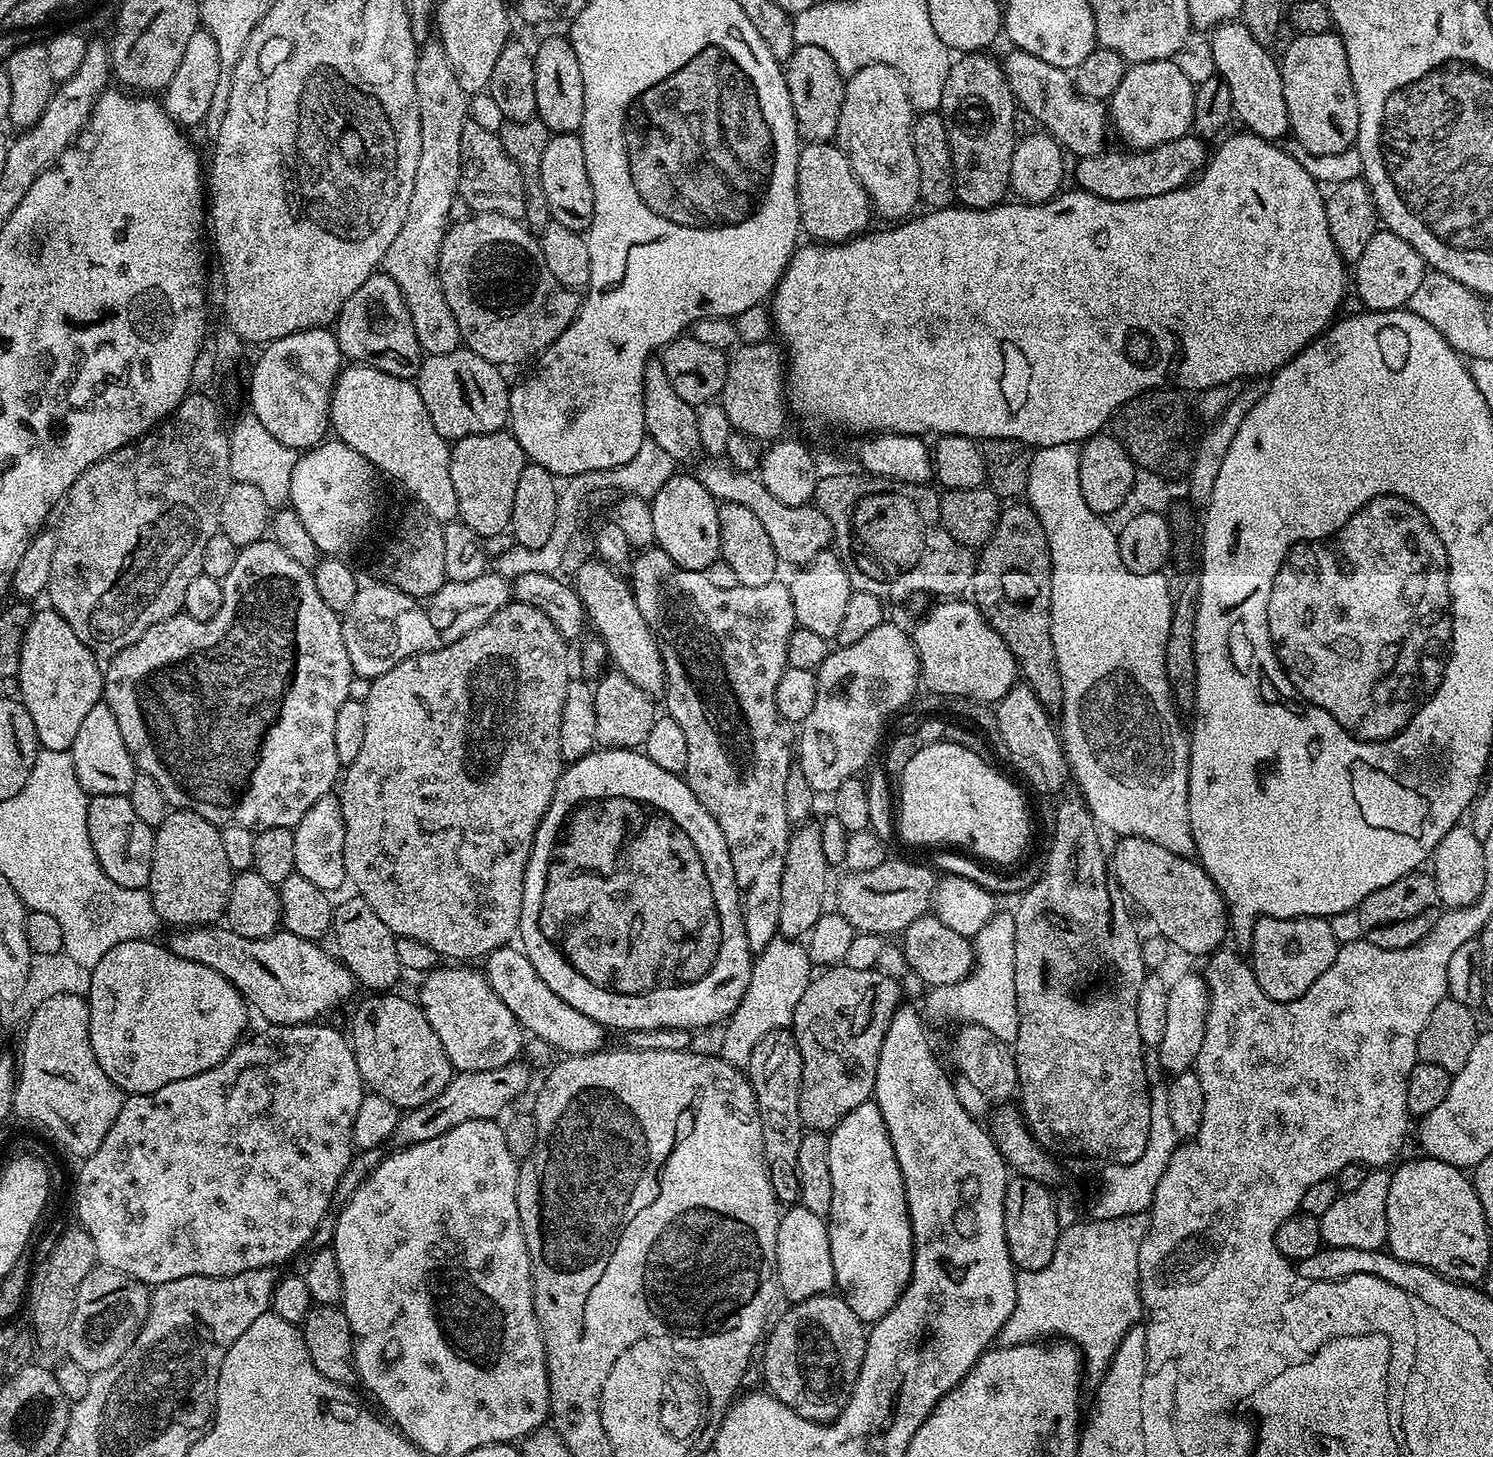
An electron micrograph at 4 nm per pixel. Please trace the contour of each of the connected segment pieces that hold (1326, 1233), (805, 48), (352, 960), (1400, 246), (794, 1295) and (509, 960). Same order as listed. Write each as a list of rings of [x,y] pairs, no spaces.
[[[1388,1170],[1365,1171],[1361,1184],[1349,1192],[1341,1192],[1340,1196],[1326,1210],[1326,1214],[1318,1217],[1320,1221],[1321,1241],[1329,1248],[1349,1248],[1350,1250],[1380,1250],[1387,1245],[1388,1227],[1386,1226],[1386,1194],[1390,1194],[1390,1178],[1392,1172]]]
[[[809,44],[797,45],[783,69],[801,141],[810,144],[829,143],[838,130],[838,114],[844,101],[845,73],[838,70],[834,58],[826,50]]]
[[[352,894],[349,900],[337,903],[332,909],[330,936],[336,939],[335,955],[348,967],[361,989],[368,988],[364,990],[372,994],[384,994],[395,989],[392,987],[402,975],[396,945],[398,938],[392,933],[390,926],[386,926],[386,922],[382,922],[382,918],[374,914],[370,902],[366,902],[358,894]]]
[[[1378,230],[1374,238],[1362,249],[1362,258],[1354,262],[1356,268],[1356,292],[1365,309],[1370,312],[1389,312],[1395,308],[1405,307],[1414,290],[1421,285],[1426,273],[1423,258],[1398,234],[1387,230]]]
[[[803,1206],[789,1207],[781,1215],[776,1239],[776,1283],[788,1302],[827,1296],[836,1288],[825,1217],[814,1214]]]
[[[505,946],[494,950],[483,964],[482,971],[488,977],[494,994],[498,994],[502,1002],[506,1002],[510,1014],[514,1014],[525,1033],[531,1034],[537,1040],[543,1040],[550,1049],[556,1052],[558,1050],[564,1056],[585,1056],[605,1047],[604,1025],[586,1018],[586,1014],[562,1002],[562,998],[558,998],[558,994],[554,994],[554,990],[550,990],[550,986],[546,986],[542,978],[538,978],[536,966],[519,947]]]

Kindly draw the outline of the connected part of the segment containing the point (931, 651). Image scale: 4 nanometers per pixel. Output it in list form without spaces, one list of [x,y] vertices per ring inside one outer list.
[[[944,598],[936,604],[920,621],[916,624],[916,629],[911,629],[910,635],[912,638],[912,645],[916,648],[916,653],[920,659],[920,679],[923,687],[929,688],[936,696],[961,696],[964,700],[977,700],[980,704],[989,704],[989,706],[995,705],[1003,696],[1008,693],[1018,682],[1018,669],[1016,667],[1016,659],[1014,654],[1010,654],[1008,644],[1002,638],[1002,634],[998,634],[998,630],[994,630],[989,626],[988,619],[980,613],[979,608],[976,607],[975,603],[968,598]]]

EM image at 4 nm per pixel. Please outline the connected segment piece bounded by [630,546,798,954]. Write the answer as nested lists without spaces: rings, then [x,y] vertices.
[[[655,546],[635,553],[630,569],[630,583],[632,593],[638,602],[638,610],[642,610],[642,618],[656,635],[656,641],[662,654],[664,663],[664,678],[666,681],[666,701],[668,700],[667,715],[682,726],[686,734],[686,770],[682,773],[687,780],[690,790],[694,790],[694,798],[702,802],[710,810],[710,814],[718,822],[722,834],[726,838],[726,846],[730,850],[730,858],[736,875],[736,887],[742,893],[742,911],[744,913],[744,929],[748,935],[748,945],[752,953],[763,951],[764,947],[778,936],[778,910],[782,906],[782,870],[786,866],[786,846],[793,834],[790,821],[786,814],[786,778],[794,767],[794,728],[784,720],[778,710],[776,691],[778,682],[782,682],[782,674],[788,668],[788,643],[793,630],[798,626],[794,614],[794,602],[790,598],[788,584],[774,579],[766,586],[740,586],[734,590],[722,590],[713,586],[710,578],[704,572],[686,570],[666,554],[666,550]]]

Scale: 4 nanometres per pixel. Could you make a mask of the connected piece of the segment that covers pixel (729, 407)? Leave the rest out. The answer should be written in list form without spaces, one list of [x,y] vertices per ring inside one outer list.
[[[776,342],[741,343],[728,356],[726,382],[718,400],[724,407],[732,430],[761,442],[781,439],[790,417],[790,408],[786,403],[786,356],[781,345]]]

